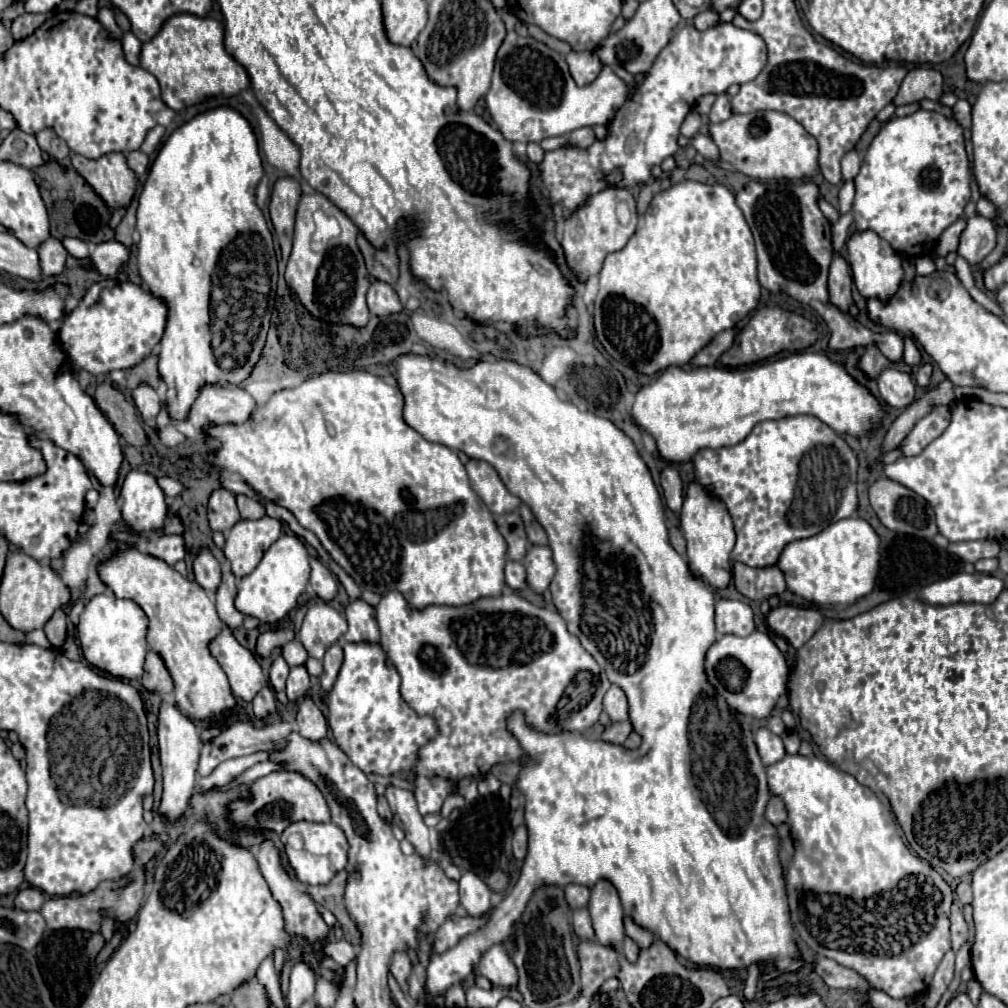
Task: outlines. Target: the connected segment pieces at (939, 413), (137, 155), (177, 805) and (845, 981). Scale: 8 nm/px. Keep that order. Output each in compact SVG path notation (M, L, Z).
M949 405L935 407L905 437L905 441L901 443L903 455L917 455L923 447L927 447L933 439L937 439L947 429L949 423L951 423L951 407Z
M129 151L127 153L127 165L137 177L141 177L149 169L149 157L143 151Z
M161 701L159 717L157 717L157 737L159 737L159 755L163 767L163 799L159 811L169 819L179 819L189 805L189 797L193 795L195 775L199 767L199 751L201 751L201 737L199 731L189 715L185 715L175 703Z
M817 957L815 959L815 973L819 977L823 977L823 981L829 987L843 987L843 989L857 989L867 993L869 991L869 983L865 983L865 979L861 979L855 971L841 967L839 963L835 963L833 959L827 957Z

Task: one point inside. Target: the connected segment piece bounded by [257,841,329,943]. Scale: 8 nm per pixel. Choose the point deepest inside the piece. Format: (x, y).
(300, 913)

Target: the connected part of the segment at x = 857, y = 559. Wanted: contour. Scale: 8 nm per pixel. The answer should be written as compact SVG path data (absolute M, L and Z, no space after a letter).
M859 517L841 519L825 527L825 531L813 535L813 539L789 543L789 547L781 553L777 567L785 575L787 589L803 599L821 605L855 603L873 589L877 579L879 537L873 527Z

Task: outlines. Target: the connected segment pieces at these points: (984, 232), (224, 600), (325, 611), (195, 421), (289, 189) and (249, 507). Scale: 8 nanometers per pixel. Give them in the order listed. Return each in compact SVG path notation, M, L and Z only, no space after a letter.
M967 203L965 207L967 227L961 233L961 245L957 253L967 259L969 265L981 263L995 247L997 247L997 231L991 219L979 217L975 213L975 203Z
M225 571L221 577L221 585L217 589L217 613L223 623L229 623L229 627L237 627L243 623L243 615L233 607L233 595L235 595L235 575L231 571Z
M311 603L299 631L299 641L303 643L309 657L323 659L325 651L339 641L345 631L347 623L343 615L339 615L327 603Z
M207 383L207 385L201 387L199 397L191 405L191 411L189 411L187 419L181 419L181 421L173 419L169 415L169 411L167 411L167 405L163 405L161 407L161 413L157 415L157 427L163 429L167 425L173 425L183 435L193 437L193 439L201 439L201 437L205 437L201 433L201 427L203 425L213 425L213 423L245 423L249 419L251 411L253 411L253 407L255 407L255 399L245 389L241 389L241 387L223 387L223 385L211 385L211 383Z
M281 177L273 185L271 193L271 221L281 245L283 259L289 257L291 253L291 243L293 243L293 225L295 225L295 211L297 203L301 199L301 185L293 177Z
M237 495L237 505L241 511L241 519L261 519L265 515L265 503L259 499Z

